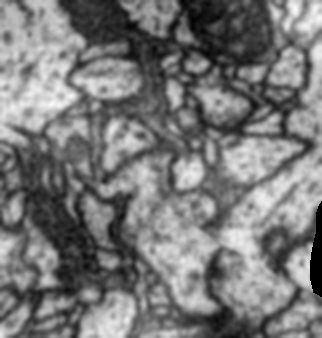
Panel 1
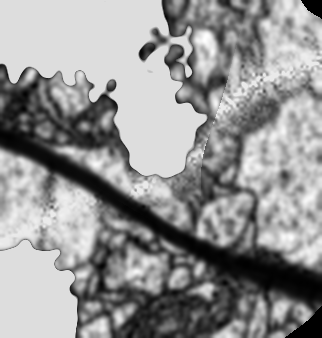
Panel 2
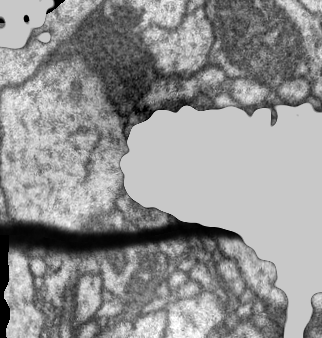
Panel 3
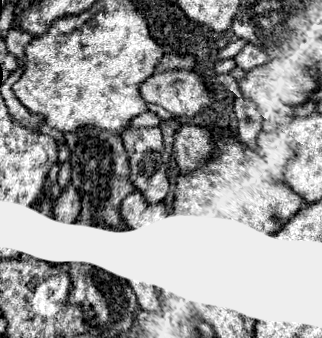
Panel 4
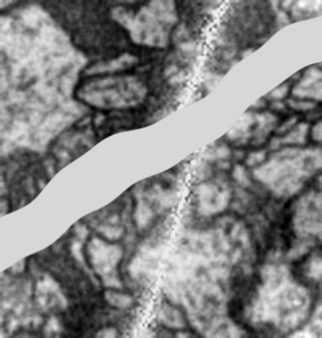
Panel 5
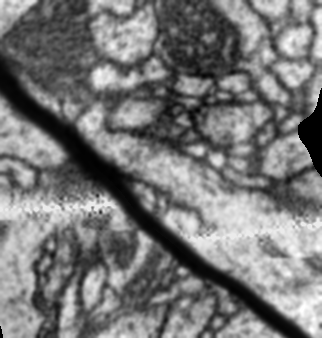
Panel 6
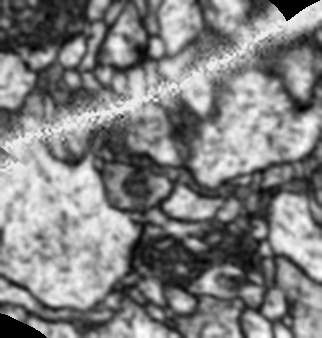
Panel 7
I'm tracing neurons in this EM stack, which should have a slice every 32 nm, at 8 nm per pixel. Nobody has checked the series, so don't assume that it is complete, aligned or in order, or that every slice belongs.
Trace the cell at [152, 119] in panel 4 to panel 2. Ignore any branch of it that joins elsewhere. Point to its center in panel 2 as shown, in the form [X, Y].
[225, 177]

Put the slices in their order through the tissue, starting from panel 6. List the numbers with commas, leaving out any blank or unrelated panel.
6, 3, 7, 5, 1, 2, 4

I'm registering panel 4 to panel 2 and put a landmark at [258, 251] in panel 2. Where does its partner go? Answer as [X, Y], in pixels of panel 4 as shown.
[163, 49]

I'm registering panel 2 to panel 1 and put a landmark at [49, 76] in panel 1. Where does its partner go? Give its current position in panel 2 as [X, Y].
[267, 188]

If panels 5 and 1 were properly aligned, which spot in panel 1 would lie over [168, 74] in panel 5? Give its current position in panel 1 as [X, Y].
[166, 65]

